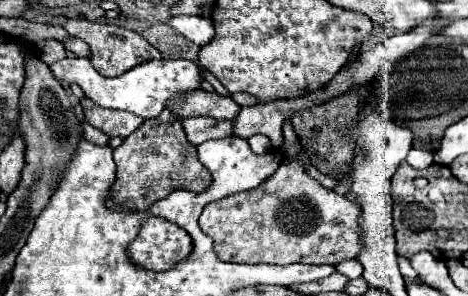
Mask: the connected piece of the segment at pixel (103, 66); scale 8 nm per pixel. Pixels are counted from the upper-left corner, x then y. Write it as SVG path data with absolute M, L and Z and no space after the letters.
M77 17L77 19L67 19L61 27L69 35L79 37L89 45L89 49L91 49L89 61L95 67L95 71L99 71L103 77L117 77L117 75L129 71L131 67L135 67L135 65L139 65L143 61L161 57L161 53L151 43L147 43L141 33L111 25L111 23L93 23L89 19L85 19L85 17Z

